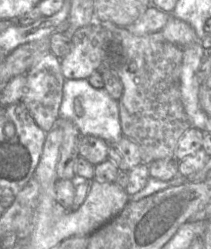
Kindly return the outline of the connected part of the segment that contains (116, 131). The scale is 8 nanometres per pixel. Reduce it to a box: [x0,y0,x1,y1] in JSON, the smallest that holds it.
[59,78,123,143]

